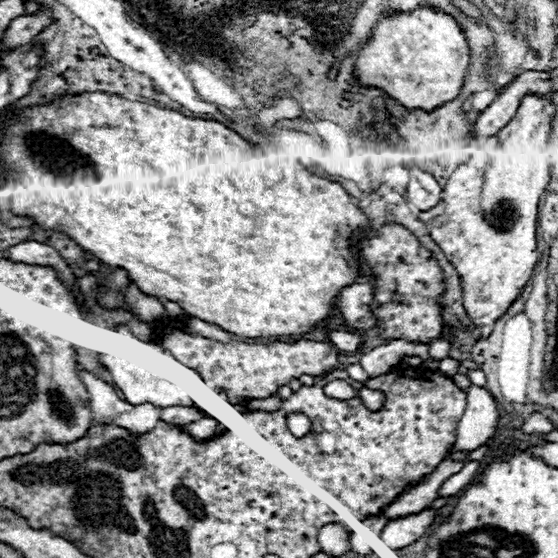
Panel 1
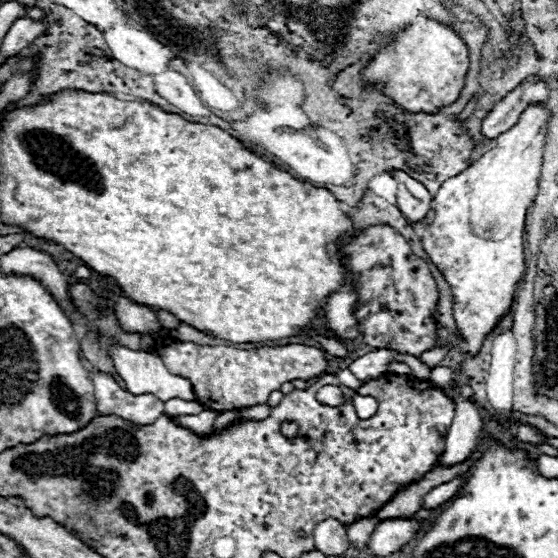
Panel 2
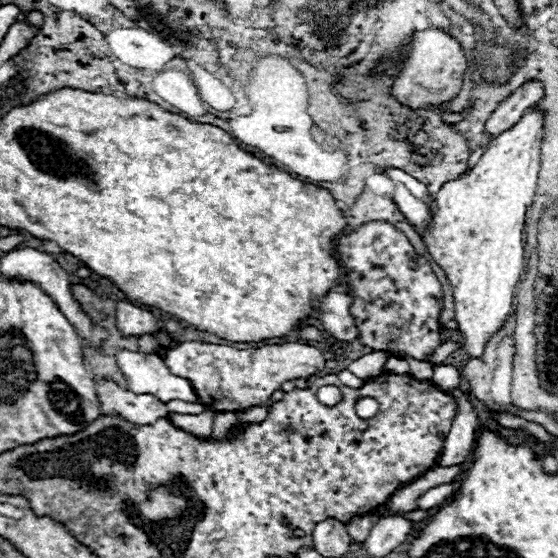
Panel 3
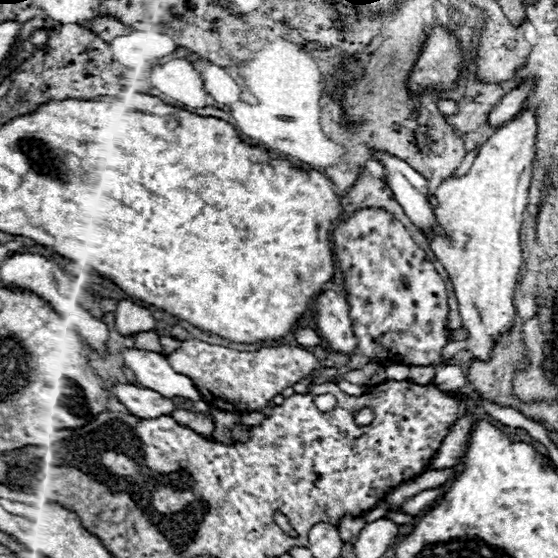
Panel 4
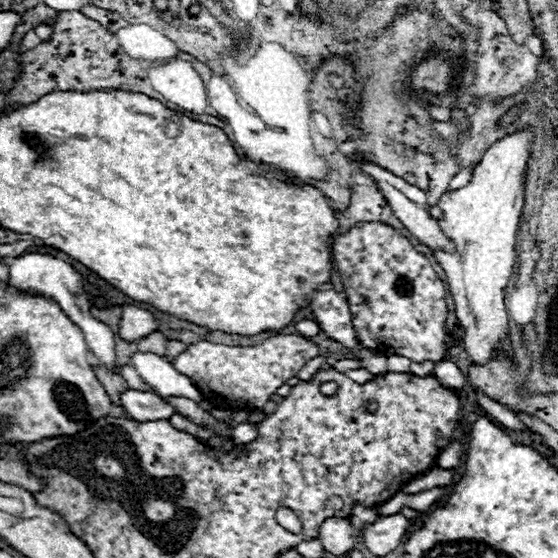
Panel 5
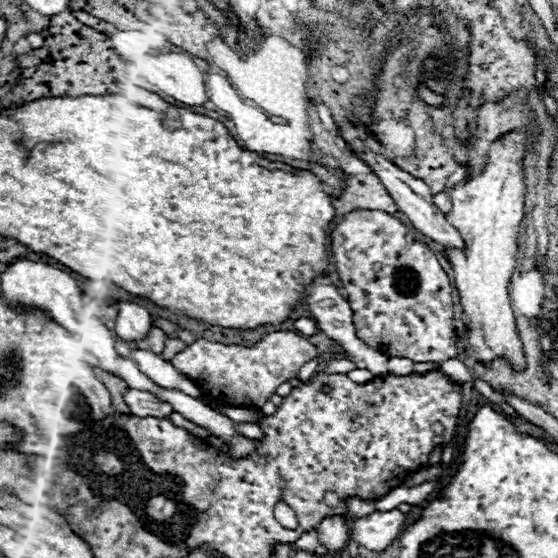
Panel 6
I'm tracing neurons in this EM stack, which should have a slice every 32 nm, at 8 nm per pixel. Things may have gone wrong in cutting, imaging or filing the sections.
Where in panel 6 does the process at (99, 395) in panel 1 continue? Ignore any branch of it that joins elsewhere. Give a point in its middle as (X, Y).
(142, 405)

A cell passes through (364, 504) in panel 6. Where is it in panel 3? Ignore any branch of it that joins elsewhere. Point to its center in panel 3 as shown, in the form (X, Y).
(359, 528)

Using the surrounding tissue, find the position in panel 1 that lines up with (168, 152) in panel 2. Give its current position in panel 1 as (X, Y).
(166, 148)

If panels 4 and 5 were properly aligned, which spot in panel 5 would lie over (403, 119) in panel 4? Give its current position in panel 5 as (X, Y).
(397, 132)

